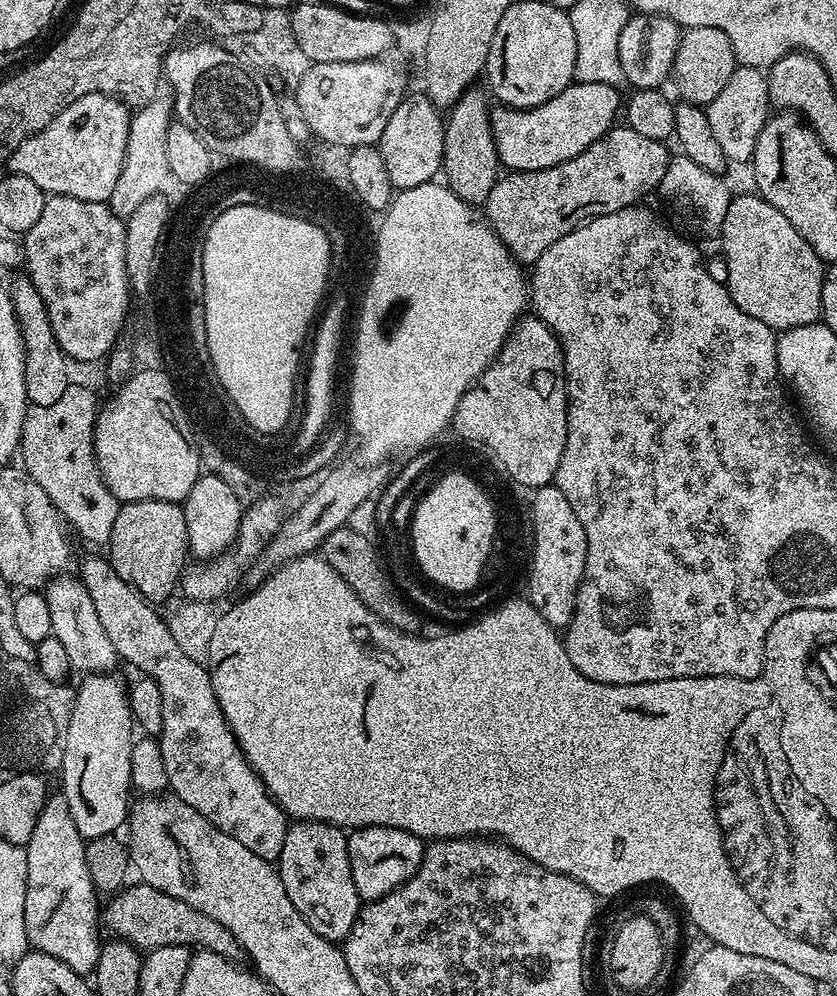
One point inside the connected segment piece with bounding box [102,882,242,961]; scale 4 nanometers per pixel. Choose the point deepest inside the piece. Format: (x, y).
(142, 916)

